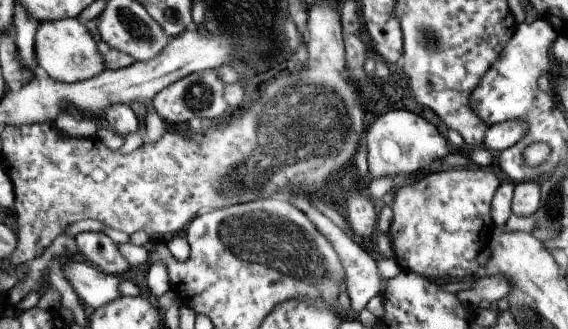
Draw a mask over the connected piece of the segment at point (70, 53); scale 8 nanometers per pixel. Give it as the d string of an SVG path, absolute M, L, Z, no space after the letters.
M77 18L40 24L35 38L35 54L40 70L45 69L51 78L63 83L83 82L107 70L105 54L101 54L95 36Z

